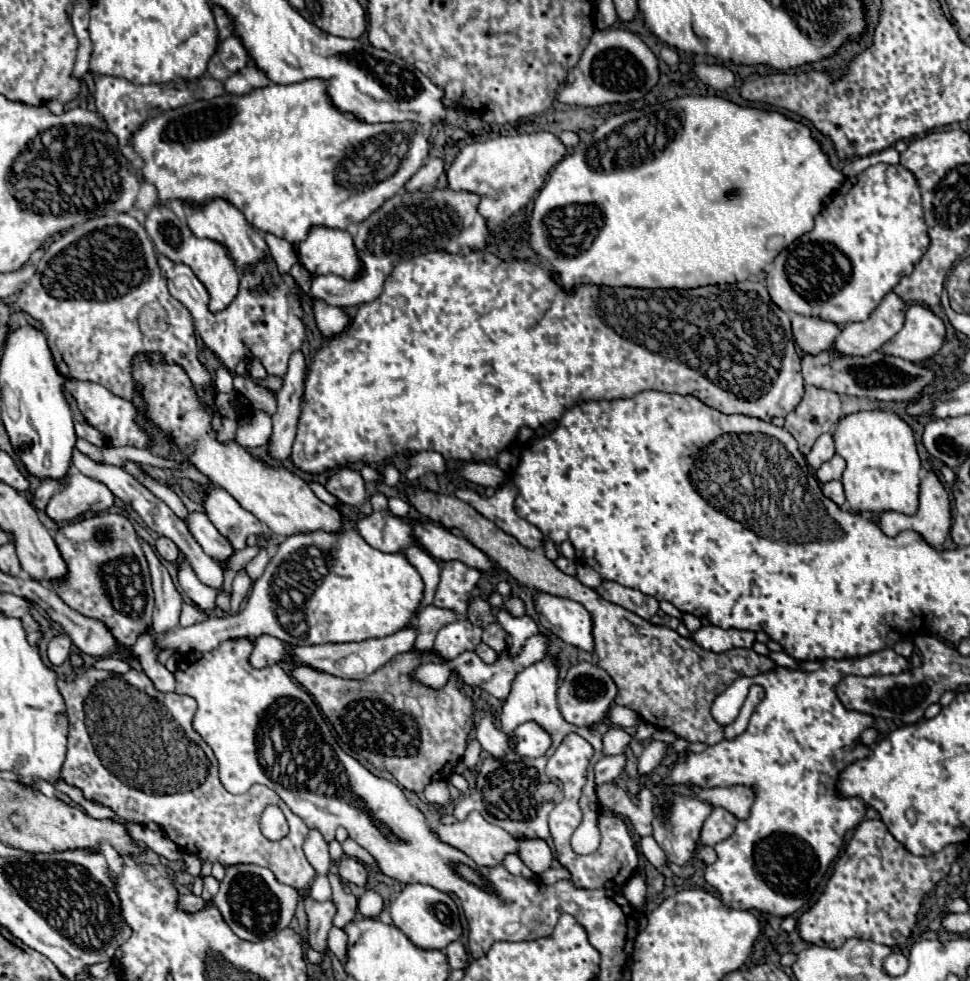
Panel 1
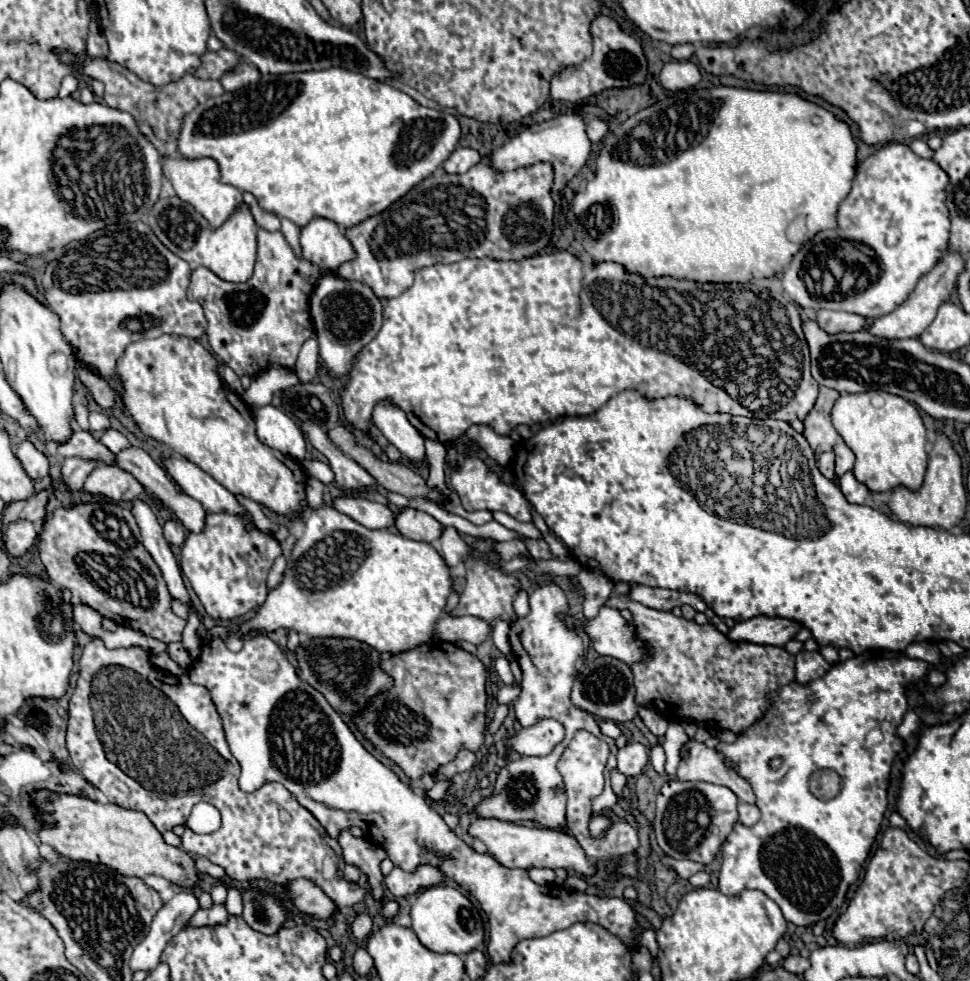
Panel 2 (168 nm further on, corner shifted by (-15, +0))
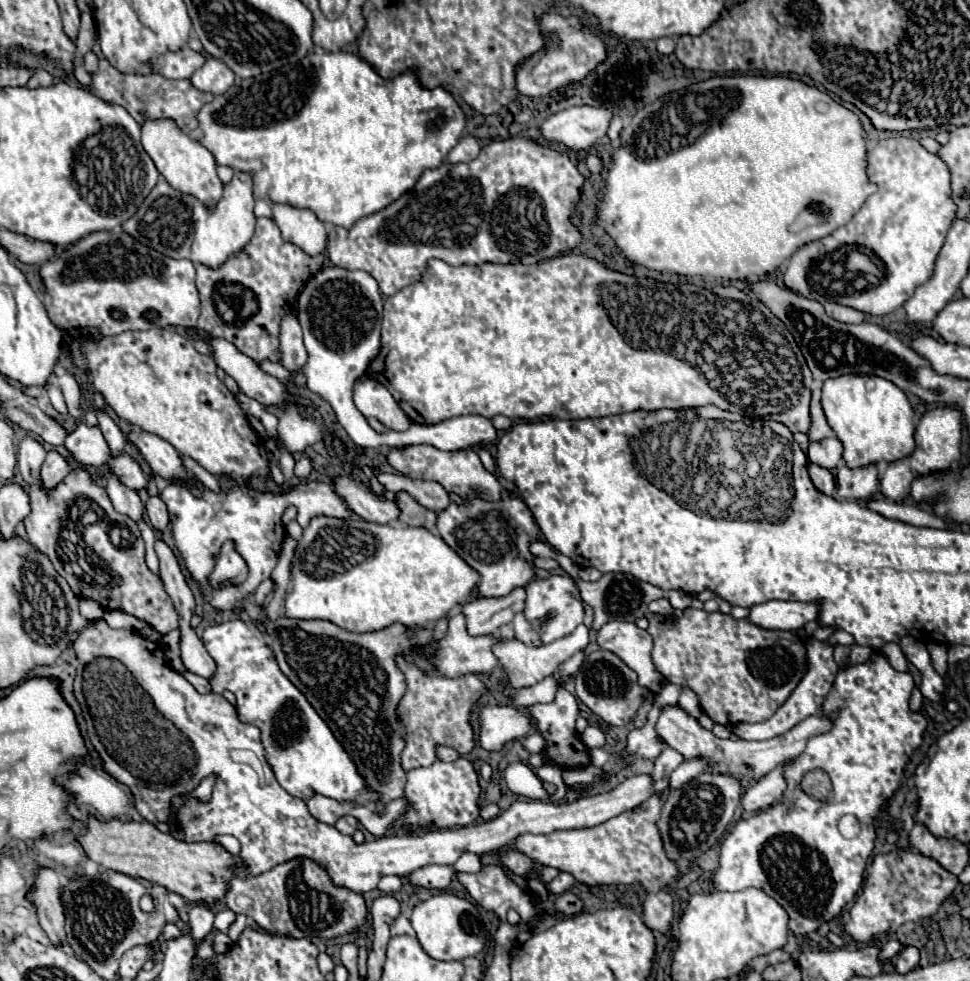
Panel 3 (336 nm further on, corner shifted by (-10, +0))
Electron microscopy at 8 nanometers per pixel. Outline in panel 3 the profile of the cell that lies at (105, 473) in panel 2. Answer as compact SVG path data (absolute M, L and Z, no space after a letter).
M119 454L117 458L113 458L113 460L105 466L105 474L107 474L107 468L109 468L115 476L119 476L119 480L121 480L125 486L129 486L129 488L133 488L133 490L143 490L143 488L147 488L147 478L145 478L145 474L143 474L141 464L139 464L135 458L131 458L129 454Z

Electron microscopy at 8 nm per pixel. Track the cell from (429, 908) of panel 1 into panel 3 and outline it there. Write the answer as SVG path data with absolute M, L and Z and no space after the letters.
M441 892L417 904L411 912L411 924L423 950L435 960L463 960L477 956L485 948L485 926L477 906L449 892Z

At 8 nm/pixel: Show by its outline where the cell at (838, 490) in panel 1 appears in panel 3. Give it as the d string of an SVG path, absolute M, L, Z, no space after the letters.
M875 464L863 468L837 468L837 496L851 500L869 500L879 490L879 472Z

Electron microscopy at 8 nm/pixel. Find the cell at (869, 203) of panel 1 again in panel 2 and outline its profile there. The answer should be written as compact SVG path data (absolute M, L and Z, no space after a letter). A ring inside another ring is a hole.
M894 142L878 148L858 166L852 190L838 210L838 228L818 232L792 258L790 266L782 274L784 292L800 308L844 310L864 318L880 318L890 314L908 298L916 282L928 274L946 252L950 236L944 194L946 184L946 172L936 162L916 156L908 146ZM832 264L840 264L840 270L832 270Z

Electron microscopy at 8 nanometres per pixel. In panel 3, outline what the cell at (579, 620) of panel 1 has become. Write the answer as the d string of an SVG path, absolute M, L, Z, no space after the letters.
M609 622L597 632L597 644L617 654L629 668L639 674L639 684L659 692L663 676L659 676L653 660L653 638L647 630L637 628L631 622Z

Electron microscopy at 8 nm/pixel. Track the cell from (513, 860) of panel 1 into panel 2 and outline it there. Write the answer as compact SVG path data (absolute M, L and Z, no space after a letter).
M530 868L528 874L536 884L552 884L554 882L554 872L550 868Z

